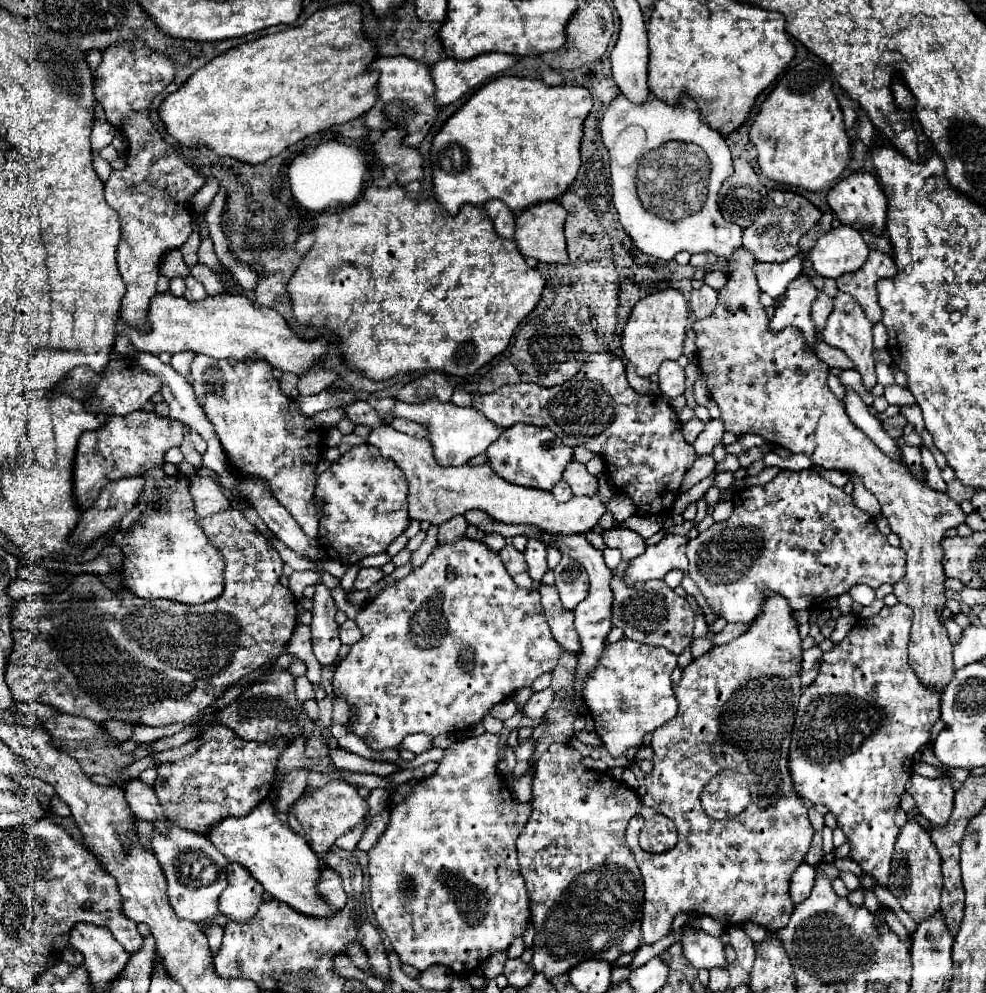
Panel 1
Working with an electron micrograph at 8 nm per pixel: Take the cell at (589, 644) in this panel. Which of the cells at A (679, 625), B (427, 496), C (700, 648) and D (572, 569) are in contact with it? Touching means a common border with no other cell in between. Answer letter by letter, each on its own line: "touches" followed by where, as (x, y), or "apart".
A: touches (612, 600)
B: touches (568, 534)
C: apart
D: touches (586, 576)

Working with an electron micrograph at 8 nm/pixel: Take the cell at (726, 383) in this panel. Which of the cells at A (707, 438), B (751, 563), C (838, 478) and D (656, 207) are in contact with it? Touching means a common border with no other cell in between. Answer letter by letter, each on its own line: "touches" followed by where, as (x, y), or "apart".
A: touches (723, 424)
B: touches (905, 564)
C: touches (832, 469)
D: touches (733, 252)

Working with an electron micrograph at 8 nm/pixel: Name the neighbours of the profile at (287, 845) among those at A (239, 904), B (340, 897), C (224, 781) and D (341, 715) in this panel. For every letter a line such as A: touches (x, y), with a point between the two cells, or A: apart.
A: touches (249, 872)
B: touches (321, 895)
C: touches (236, 816)
D: apart

